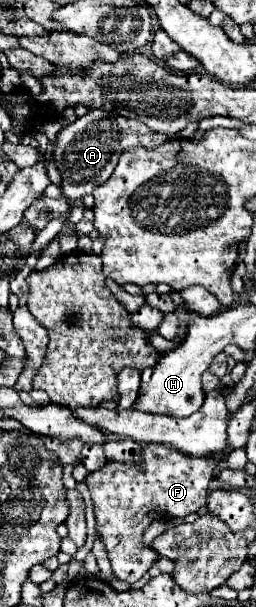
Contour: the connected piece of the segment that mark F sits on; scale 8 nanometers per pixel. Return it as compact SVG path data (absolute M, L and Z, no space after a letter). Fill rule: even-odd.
M143 446L143 468L121 462L107 462L101 470L95 470L87 476L87 488L91 492L91 500L95 506L97 526L101 526L101 536L105 540L105 548L109 552L113 574L127 584L135 584L159 558L151 548L143 546L143 526L149 526L153 520L163 516L187 516L197 512L207 504L207 490L213 480L213 470L219 462L203 462L203 458L187 458L187 454L179 454L179 450L171 450L171 446Z

